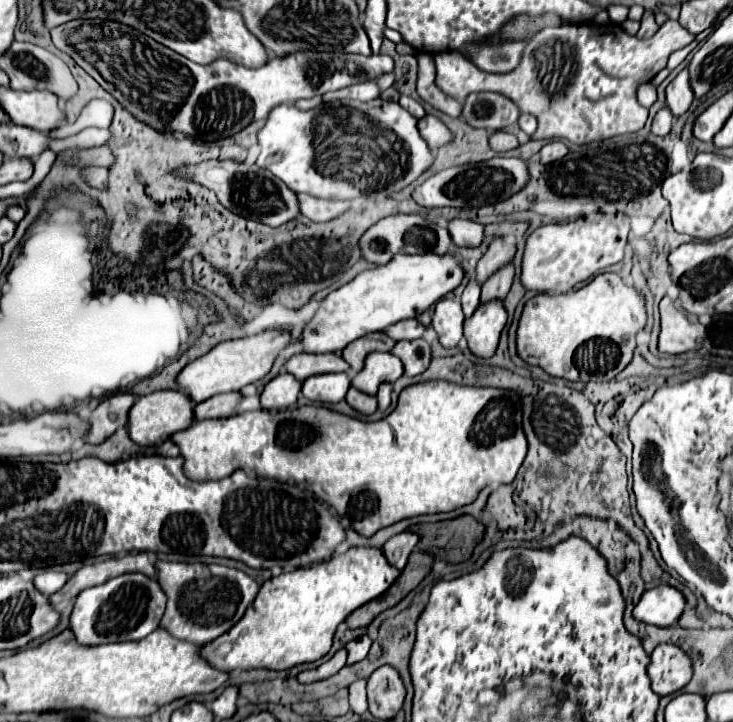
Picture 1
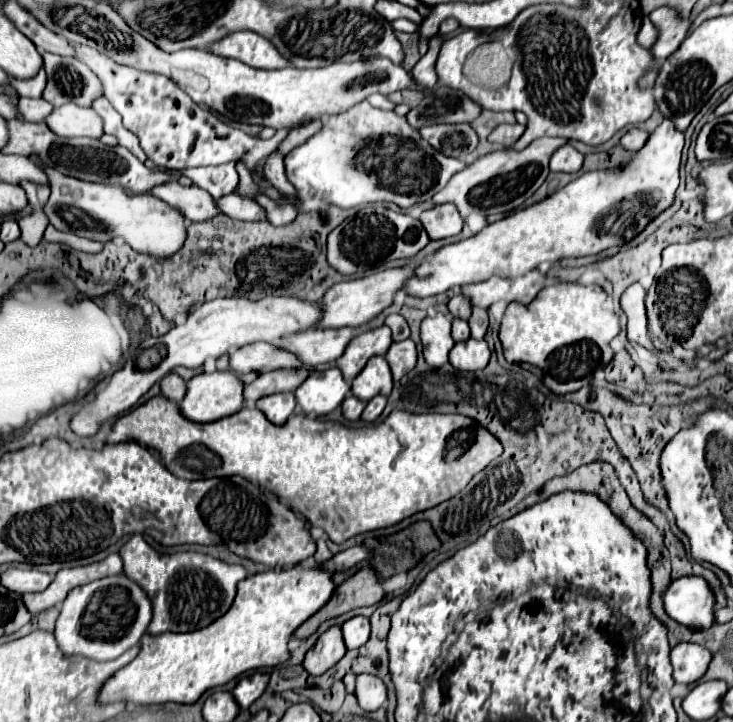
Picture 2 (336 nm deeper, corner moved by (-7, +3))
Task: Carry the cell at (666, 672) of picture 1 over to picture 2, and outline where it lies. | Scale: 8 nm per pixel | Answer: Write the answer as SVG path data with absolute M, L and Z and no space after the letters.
M680 643L670 653L672 667L674 667L674 679L676 683L694 683L698 681L712 661L712 653L706 647L700 647L696 643Z

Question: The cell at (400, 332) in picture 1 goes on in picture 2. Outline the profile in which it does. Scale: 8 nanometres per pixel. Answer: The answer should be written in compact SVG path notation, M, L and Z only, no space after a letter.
M350 327L312 329L284 337L278 341L276 347L294 353L296 357L300 357L302 363L316 367L328 361L336 361L344 353L352 337L354 337L354 329Z

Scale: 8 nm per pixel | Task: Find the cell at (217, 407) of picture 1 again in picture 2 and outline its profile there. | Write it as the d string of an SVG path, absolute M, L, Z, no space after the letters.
M274 369L268 373L262 373L254 383L246 385L244 397L246 403L254 403L260 397L272 395L272 393L282 393L282 391L296 391L304 379L308 377L308 369Z

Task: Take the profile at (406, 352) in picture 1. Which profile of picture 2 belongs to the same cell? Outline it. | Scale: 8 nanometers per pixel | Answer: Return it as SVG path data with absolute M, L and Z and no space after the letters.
M404 339L398 343L392 343L392 347L388 349L388 353L384 355L390 371L392 371L392 379L400 381L400 377L404 377L404 373L412 371L416 365L416 345L412 339Z

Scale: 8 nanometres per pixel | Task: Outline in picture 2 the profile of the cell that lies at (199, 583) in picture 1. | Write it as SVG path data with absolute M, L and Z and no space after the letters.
M132 535L118 553L124 563L124 575L136 581L152 601L152 621L148 625L148 633L152 635L204 629L230 609L238 581L246 577L246 569L242 565L228 565L204 553L160 554L142 539L142 535Z

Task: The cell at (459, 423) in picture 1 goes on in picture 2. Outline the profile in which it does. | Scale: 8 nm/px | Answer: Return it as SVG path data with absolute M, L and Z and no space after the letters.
M156 395L152 399L148 399L146 403L138 405L136 409L132 409L130 413L122 415L116 419L116 423L112 425L112 433L120 433L122 437L128 438L128 441L133 441L142 445L143 447L152 447L160 453L162 457L162 463L164 467L180 477L180 479L208 479L208 477L228 477L228 475L240 475L248 481L256 481L260 487L276 493L278 497L284 497L290 507L294 511L298 511L300 515L306 517L306 521L312 525L312 527L320 527L326 531L326 535L330 537L330 541L334 543L344 543L346 539L354 537L354 535L360 535L360 533L366 533L366 531L376 531L376 529L382 529L382 527L390 527L390 525L396 525L400 523L402 519L414 515L414 513L420 513L420 511L426 511L426 509L432 509L440 503L444 503L446 499L452 499L456 493L460 493L468 481L480 471L484 469L490 461L494 461L500 453L502 453L502 445L500 441L496 441L496 437L492 437L492 433L488 433L484 427L476 425L476 421L468 419L468 417L460 417L460 415L414 415L414 413L404 413L404 411L392 411L388 415L388 419L380 425L370 425L370 427L362 427L362 429L346 429L344 425L340 423L332 423L332 421L312 421L308 419L306 415L292 415L282 427L278 425L272 425L264 413L256 407L244 407L240 409L238 413L230 415L230 417L224 417L224 419L218 419L218 421L212 421L212 423L194 423L190 419L186 419L182 413L180 413L180 407L166 399L164 395Z

